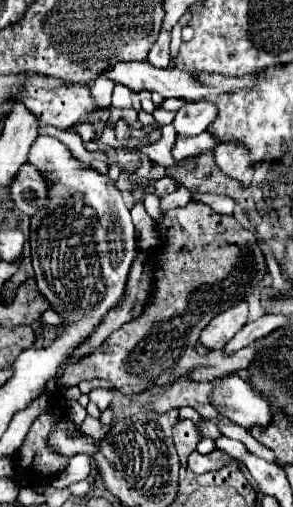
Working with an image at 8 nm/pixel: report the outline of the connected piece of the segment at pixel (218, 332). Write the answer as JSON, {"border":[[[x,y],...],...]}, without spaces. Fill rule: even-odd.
{"border":[[[240,302],[226,312],[212,318],[212,322],[202,330],[200,344],[208,350],[222,350],[234,334],[248,322],[248,304]]]}

